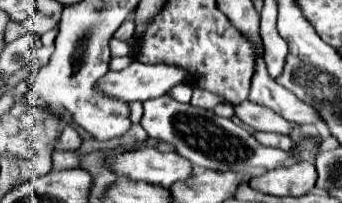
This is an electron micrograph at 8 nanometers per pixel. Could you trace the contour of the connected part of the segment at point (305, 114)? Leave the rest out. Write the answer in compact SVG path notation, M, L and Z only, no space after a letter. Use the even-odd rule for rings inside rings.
M263 59L257 61L253 83L251 83L251 91L249 91L249 101L255 101L255 103L259 103L263 107L269 107L271 111L279 113L287 121L321 123L319 115L315 113L315 109L311 105L299 101L291 91L283 89L281 85L277 85L269 77Z

